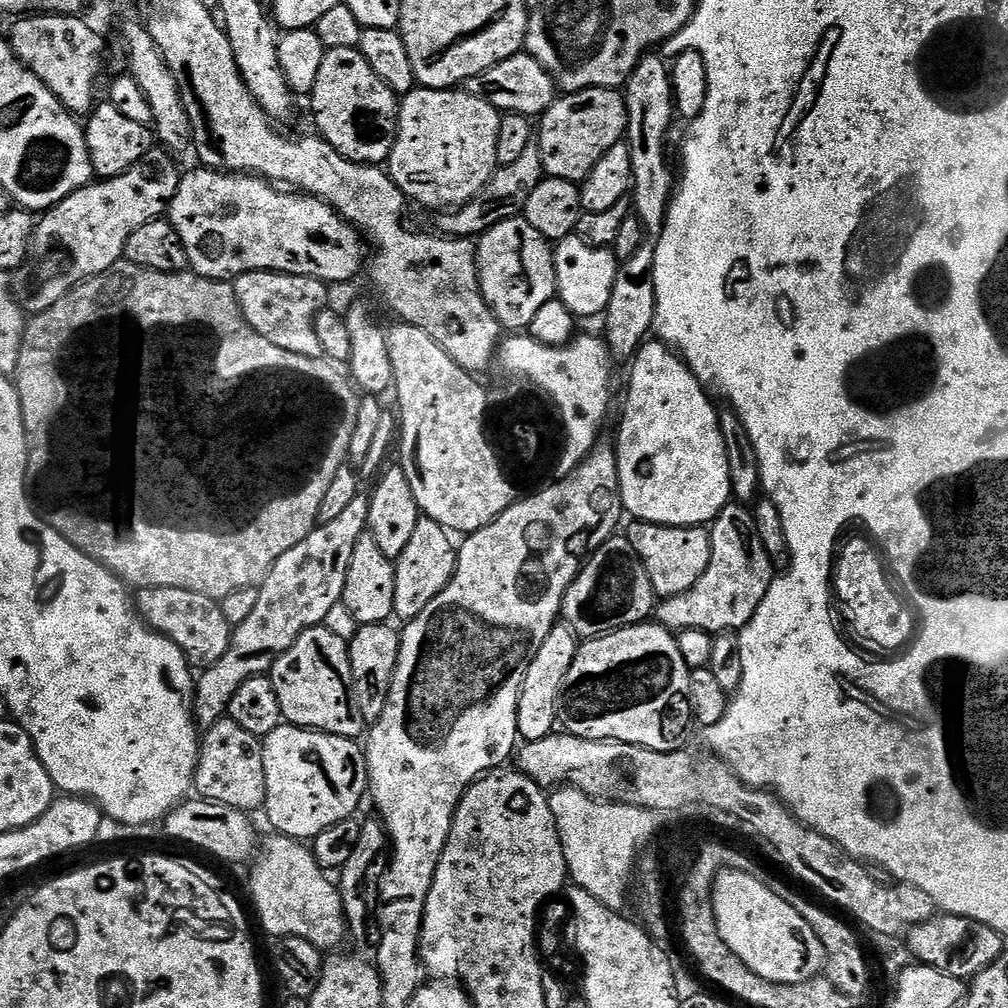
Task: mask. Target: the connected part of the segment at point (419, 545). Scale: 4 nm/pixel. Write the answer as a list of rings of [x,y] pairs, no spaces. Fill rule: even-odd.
[[[422,518],[418,526],[414,526],[414,535],[410,537],[410,543],[406,550],[394,561],[396,573],[394,574],[394,616],[400,622],[407,622],[418,618],[442,590],[450,582],[450,578],[456,569],[457,545],[452,545],[453,537],[447,528],[443,528],[438,522]]]

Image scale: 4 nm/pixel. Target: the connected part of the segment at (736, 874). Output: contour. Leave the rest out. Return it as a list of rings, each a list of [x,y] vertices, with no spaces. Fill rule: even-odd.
[[[724,868],[716,876],[714,890],[714,918],[718,922],[718,934],[722,934],[722,942],[758,974],[758,978],[766,978],[766,982],[779,984],[797,984],[806,982],[821,975],[824,971],[824,947],[818,942],[818,934],[806,926],[806,918],[794,910],[792,900],[783,900],[772,888],[767,888],[752,872],[743,872],[741,868]]]

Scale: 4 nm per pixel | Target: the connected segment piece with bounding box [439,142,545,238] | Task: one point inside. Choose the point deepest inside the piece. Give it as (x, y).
(503, 198)

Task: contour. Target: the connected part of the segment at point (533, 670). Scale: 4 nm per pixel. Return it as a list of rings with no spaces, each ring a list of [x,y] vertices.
[[[558,622],[550,630],[546,642],[542,642],[542,650],[534,654],[530,662],[530,670],[526,670],[526,678],[520,687],[518,698],[518,726],[516,731],[521,741],[541,740],[553,735],[557,727],[556,707],[558,694],[562,690],[562,681],[566,679],[566,670],[576,657],[578,637],[567,624]]]

